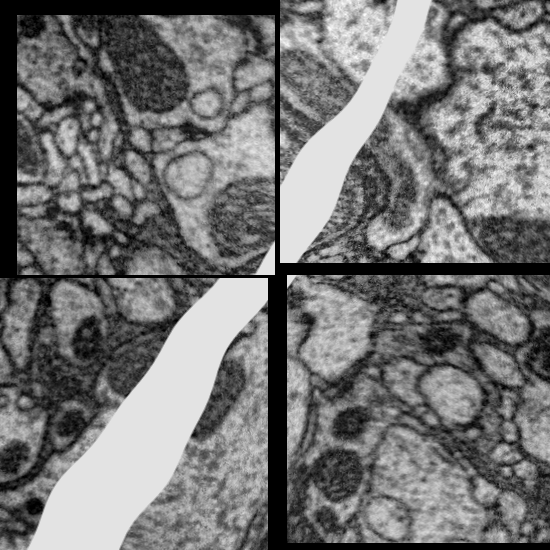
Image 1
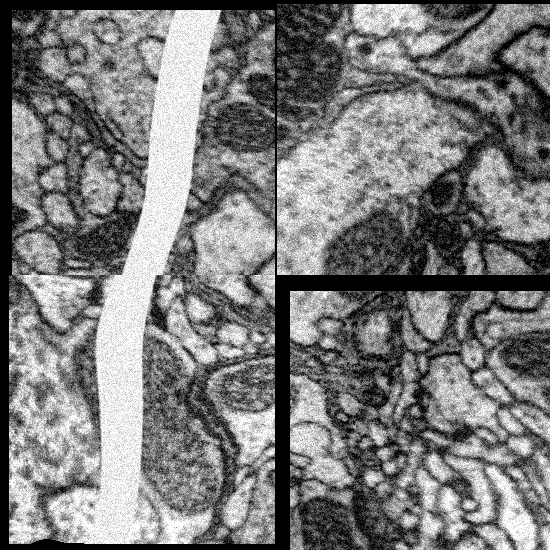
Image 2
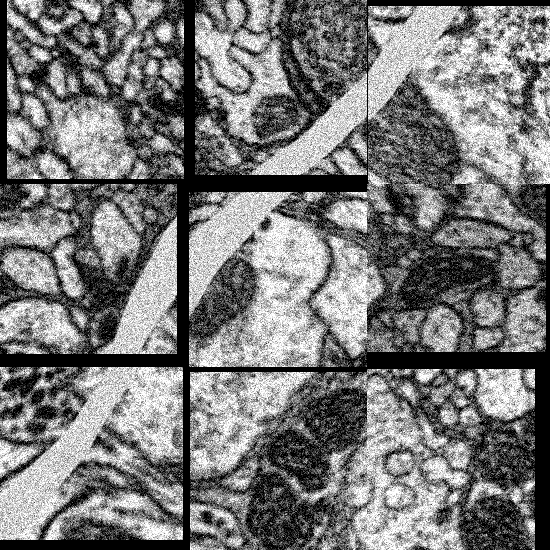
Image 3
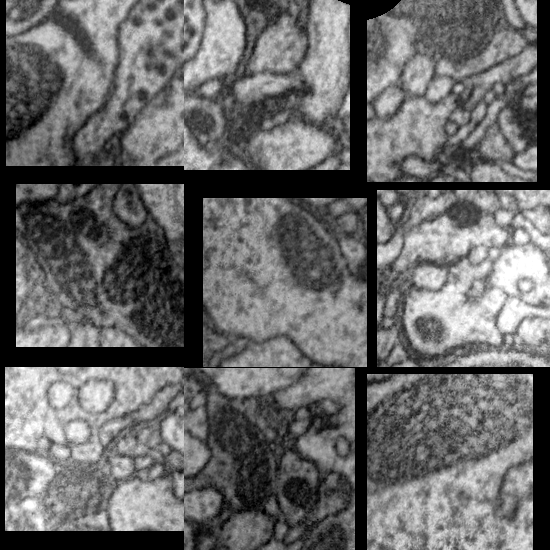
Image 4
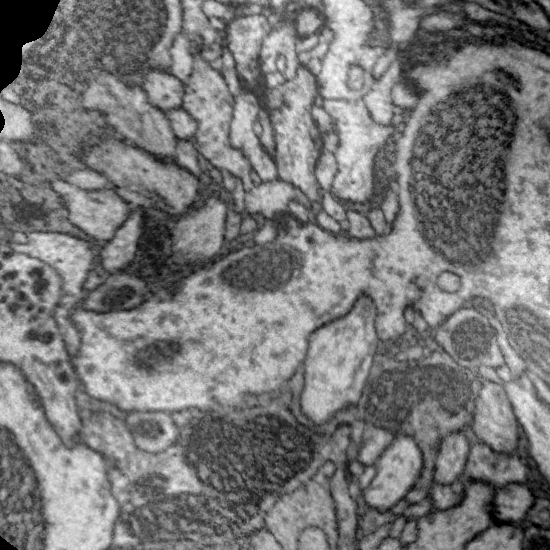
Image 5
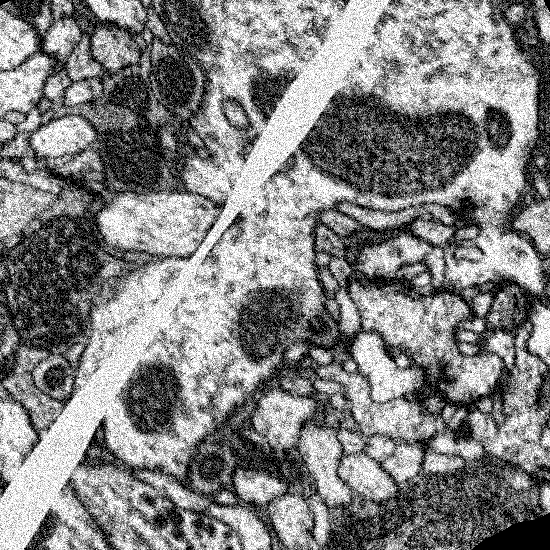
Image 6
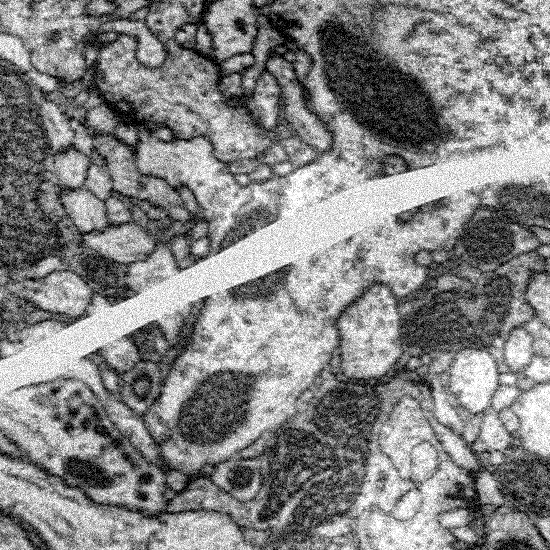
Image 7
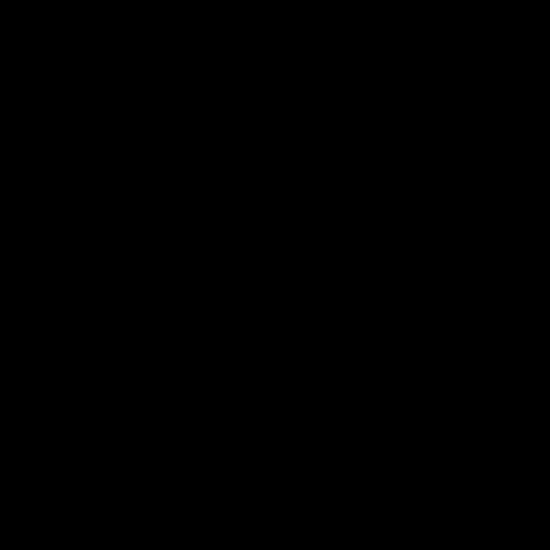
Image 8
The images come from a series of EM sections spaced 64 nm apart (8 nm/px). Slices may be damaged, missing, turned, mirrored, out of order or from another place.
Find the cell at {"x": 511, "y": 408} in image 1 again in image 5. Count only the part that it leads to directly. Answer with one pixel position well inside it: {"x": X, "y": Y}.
{"x": 447, "y": 499}

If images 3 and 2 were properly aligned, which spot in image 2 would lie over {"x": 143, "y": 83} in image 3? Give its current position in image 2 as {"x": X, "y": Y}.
{"x": 397, "y": 438}

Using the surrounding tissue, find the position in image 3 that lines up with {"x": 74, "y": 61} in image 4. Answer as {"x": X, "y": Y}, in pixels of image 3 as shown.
{"x": 72, "y": 513}

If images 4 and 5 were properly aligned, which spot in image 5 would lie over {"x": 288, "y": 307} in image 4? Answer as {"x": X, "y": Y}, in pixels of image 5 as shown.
{"x": 291, "y": 311}

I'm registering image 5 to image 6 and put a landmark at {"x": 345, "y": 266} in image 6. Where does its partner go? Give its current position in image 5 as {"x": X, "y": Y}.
{"x": 338, "y": 204}

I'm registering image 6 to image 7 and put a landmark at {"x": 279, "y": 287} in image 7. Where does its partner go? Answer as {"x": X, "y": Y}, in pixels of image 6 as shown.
{"x": 248, "y": 298}

